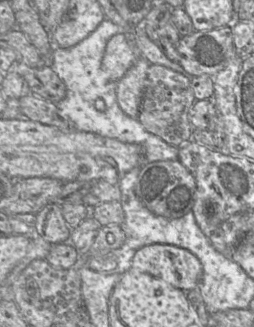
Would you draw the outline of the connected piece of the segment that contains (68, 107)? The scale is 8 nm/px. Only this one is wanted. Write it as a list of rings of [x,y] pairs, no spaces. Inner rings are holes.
[[[105,18],[91,34],[89,34],[85,39],[75,46],[70,48],[58,48],[54,46],[50,59],[47,61],[47,65],[49,65],[64,82],[67,89],[65,98],[55,105],[61,112],[62,117],[69,121],[74,126],[75,130],[94,133],[103,137],[113,138],[124,143],[137,144],[141,146],[144,150],[145,163],[154,161],[178,160],[178,147],[172,146],[163,141],[158,136],[149,133],[137,119],[126,115],[118,105],[116,95],[117,82],[110,80],[106,72],[103,70],[102,59],[108,41],[114,35],[119,33],[126,35],[126,38],[129,39],[130,30],[124,29]],[[97,99],[102,99],[104,101],[104,111],[99,111],[96,109],[95,102]]]

